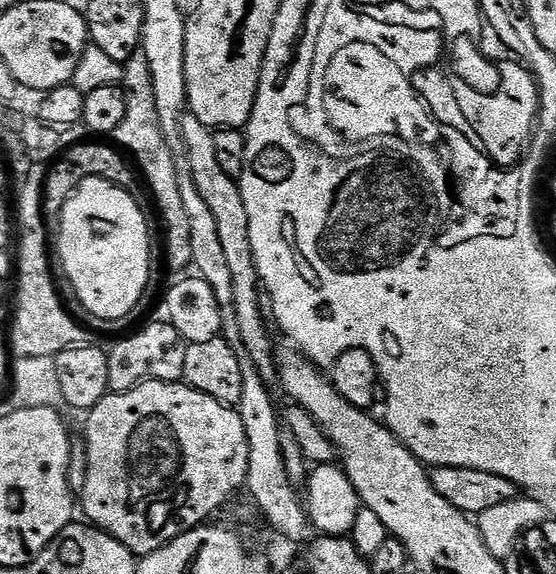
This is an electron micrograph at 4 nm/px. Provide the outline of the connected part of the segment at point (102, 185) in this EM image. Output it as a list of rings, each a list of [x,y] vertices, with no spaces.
[[[86,176],[59,214],[61,230],[57,233],[57,253],[65,268],[64,280],[75,287],[83,307],[87,307],[93,317],[118,323],[124,322],[124,317],[140,303],[149,285],[149,225],[140,203],[133,196],[130,190],[120,189],[101,177]]]

